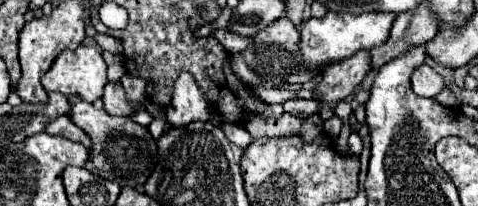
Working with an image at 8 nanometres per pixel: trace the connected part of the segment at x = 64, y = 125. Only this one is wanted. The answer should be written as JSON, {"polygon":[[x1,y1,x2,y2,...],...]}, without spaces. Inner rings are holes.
{"polygon":[[62,115,62,117,54,119,46,127,46,133,50,133,50,135,62,135,62,137,66,137,70,141,76,141,76,143,86,145,86,149,92,149,92,139,82,129,78,129,68,115]]}

